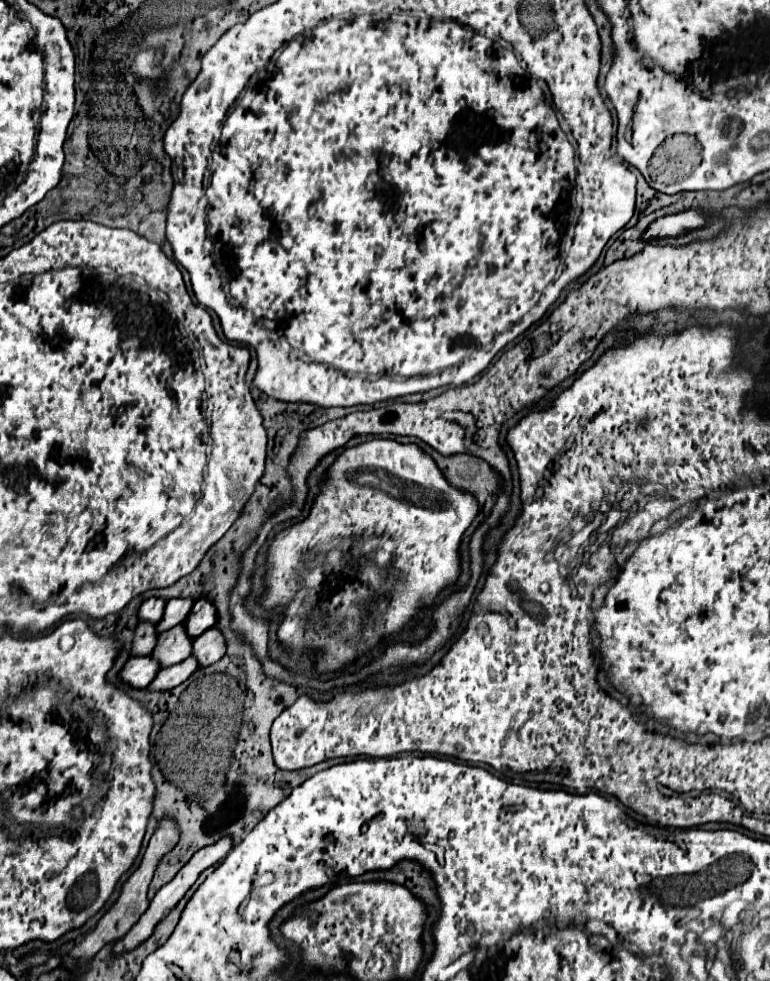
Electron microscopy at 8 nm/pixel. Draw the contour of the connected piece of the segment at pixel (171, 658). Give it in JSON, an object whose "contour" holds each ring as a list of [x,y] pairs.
{"contour":[[[180,623],[180,625],[172,627],[170,631],[160,633],[158,647],[152,655],[160,661],[162,667],[176,665],[192,655],[192,641],[194,639],[188,637],[188,633],[186,633],[186,623]]]}

